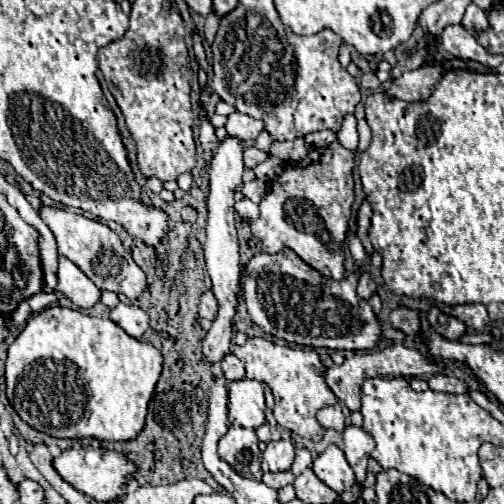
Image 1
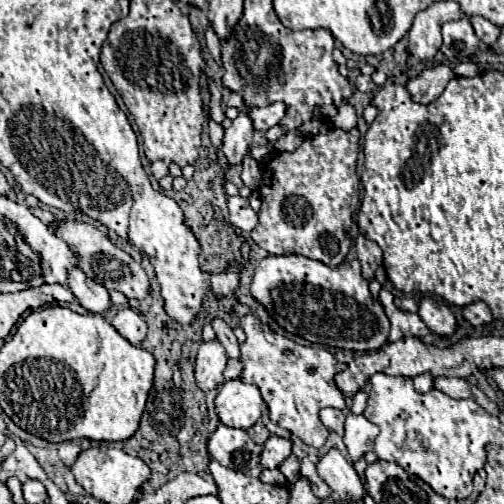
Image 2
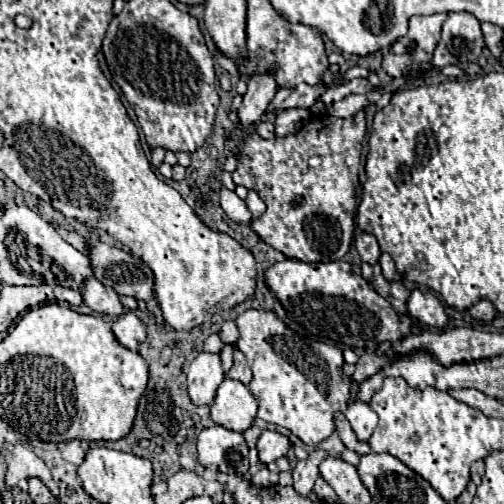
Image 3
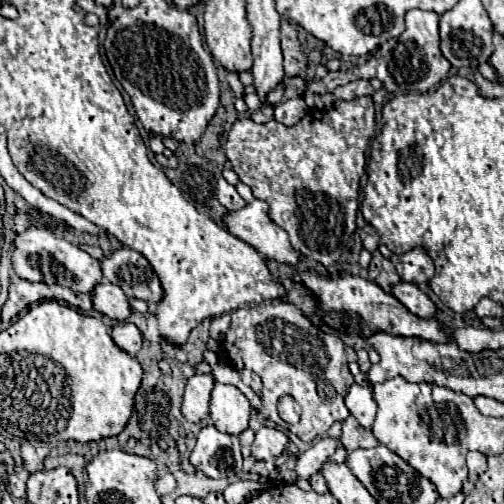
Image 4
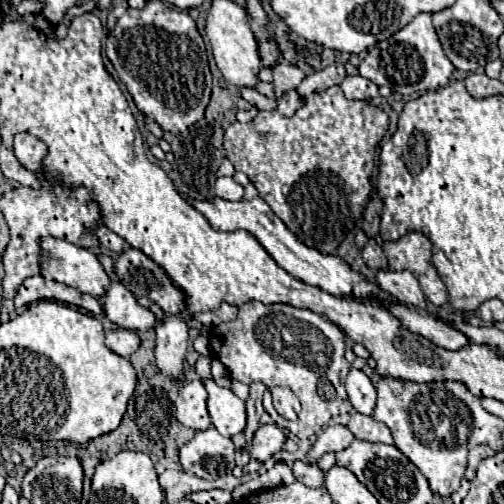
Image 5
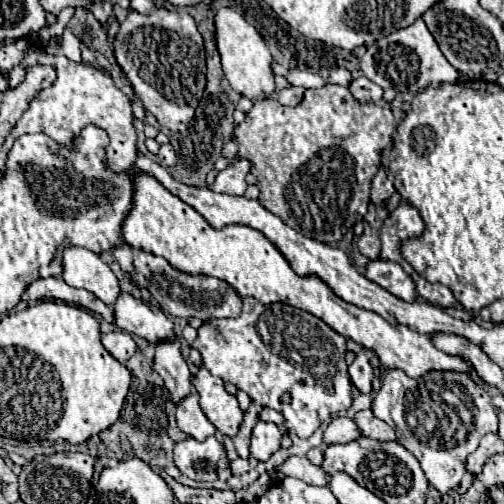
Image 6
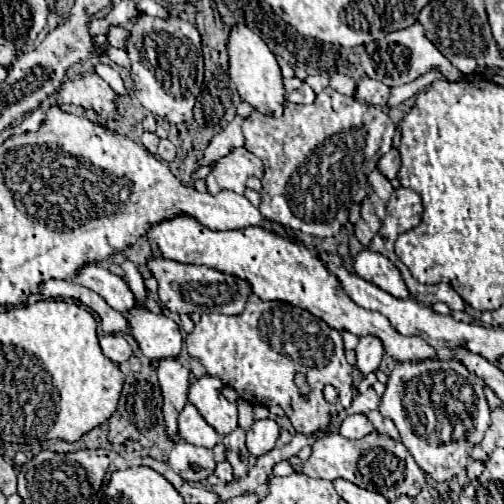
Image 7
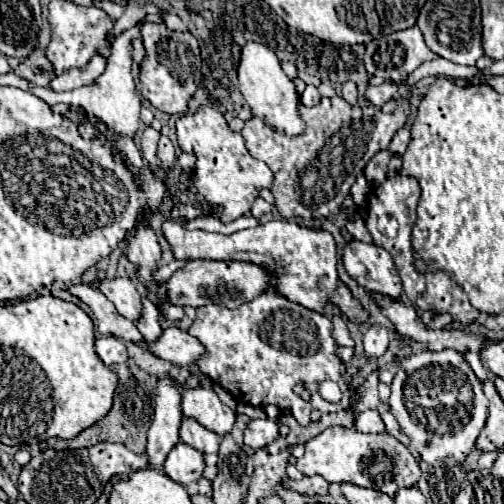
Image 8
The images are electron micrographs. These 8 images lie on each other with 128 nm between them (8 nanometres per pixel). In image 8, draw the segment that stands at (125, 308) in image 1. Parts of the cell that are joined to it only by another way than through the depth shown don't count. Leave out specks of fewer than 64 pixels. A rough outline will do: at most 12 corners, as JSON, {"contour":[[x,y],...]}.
{"contour":[[114,336],[96,340],[96,354],[106,366],[128,360],[126,346]]}

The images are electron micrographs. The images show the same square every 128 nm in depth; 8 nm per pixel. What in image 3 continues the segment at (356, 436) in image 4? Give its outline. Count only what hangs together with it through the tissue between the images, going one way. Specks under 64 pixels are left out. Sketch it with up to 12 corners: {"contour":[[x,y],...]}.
{"contour":[[344,414],[334,416],[336,432],[346,448],[356,454],[368,454],[370,446],[360,440],[352,432]]}

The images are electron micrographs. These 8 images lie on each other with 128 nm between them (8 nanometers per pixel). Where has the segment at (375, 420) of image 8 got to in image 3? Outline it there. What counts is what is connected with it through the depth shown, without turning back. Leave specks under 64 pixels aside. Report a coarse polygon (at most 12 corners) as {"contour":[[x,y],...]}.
{"contour":[[310,450],[292,470],[294,490],[302,496],[312,492],[318,466],[326,452]]}

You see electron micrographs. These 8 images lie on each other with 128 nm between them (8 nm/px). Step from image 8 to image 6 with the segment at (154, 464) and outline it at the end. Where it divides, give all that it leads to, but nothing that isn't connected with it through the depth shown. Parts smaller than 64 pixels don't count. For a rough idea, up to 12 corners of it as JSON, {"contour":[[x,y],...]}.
{"contour":[[178,340],[156,344],[154,370],[174,404],[194,390]]}

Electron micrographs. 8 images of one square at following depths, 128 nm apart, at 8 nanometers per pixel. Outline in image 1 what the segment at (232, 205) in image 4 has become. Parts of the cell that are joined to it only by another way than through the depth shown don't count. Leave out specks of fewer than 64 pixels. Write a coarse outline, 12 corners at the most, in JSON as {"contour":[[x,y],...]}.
{"contour":[[238,200],[234,210],[244,222],[252,222],[258,216],[258,204]]}

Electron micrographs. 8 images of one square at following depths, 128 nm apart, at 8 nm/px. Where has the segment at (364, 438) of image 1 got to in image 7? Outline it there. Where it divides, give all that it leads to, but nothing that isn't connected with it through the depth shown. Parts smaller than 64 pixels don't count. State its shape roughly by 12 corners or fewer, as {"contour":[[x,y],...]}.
{"contour":[[362,336],[356,346],[362,374],[378,370],[384,346],[376,336]]}

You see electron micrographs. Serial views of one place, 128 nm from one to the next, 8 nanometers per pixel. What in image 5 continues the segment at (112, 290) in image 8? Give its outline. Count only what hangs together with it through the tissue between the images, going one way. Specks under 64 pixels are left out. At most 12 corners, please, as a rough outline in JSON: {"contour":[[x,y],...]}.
{"contour":[[56,238],[40,244],[44,278],[94,298],[110,278],[96,254]]}

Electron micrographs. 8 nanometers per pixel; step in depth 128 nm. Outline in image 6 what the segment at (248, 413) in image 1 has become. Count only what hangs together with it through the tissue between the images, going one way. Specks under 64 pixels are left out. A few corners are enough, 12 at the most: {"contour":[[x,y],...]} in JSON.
{"contour":[[206,368],[192,378],[202,412],[236,436],[244,414],[224,381]]}

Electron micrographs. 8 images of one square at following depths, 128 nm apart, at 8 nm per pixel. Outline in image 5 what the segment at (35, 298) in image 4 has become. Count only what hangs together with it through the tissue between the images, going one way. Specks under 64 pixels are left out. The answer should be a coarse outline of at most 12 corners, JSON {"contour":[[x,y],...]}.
{"contour":[[26,278],[18,288],[16,308],[34,300],[58,300],[84,308],[104,312],[94,296],[46,280]]}

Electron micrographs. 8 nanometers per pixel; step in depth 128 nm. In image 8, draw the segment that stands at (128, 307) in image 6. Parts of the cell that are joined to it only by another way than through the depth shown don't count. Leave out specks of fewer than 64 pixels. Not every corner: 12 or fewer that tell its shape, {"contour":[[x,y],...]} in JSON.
{"contour":[[176,326],[150,346],[152,354],[178,366],[192,366],[204,344]]}

